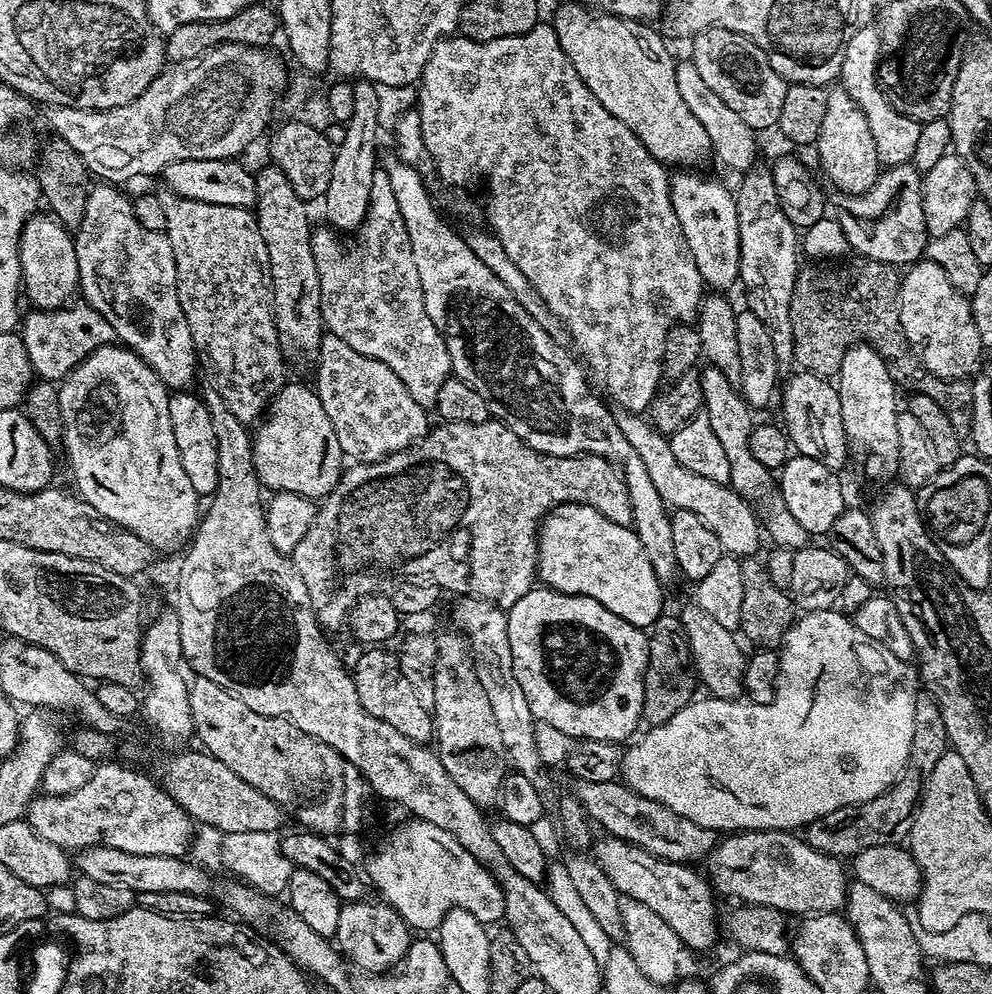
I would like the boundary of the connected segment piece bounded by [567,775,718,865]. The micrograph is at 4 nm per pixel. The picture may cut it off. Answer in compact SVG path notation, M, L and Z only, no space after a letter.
M573 775L567 779L573 798L584 807L583 815L593 825L601 824L607 835L630 842L658 858L673 860L675 864L691 865L696 862L692 860L707 858L718 843L718 833L714 830L698 826L698 822L682 818L682 814L674 814L674 810L662 806L662 802L642 798L619 779L610 782L582 782Z

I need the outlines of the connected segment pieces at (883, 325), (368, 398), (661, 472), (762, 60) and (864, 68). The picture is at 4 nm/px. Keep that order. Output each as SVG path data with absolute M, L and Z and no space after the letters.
M851 259L831 266L808 262L797 272L794 298L790 298L795 363L815 376L832 378L839 373L848 348L861 342L870 344L882 362L886 362L886 370L890 370L897 389L904 391L905 388L905 393L934 398L934 402L946 410L946 418L954 422L954 430L958 430L962 422L972 422L971 383L967 379L943 380L930 374L904 334L898 307L901 273L893 265L877 260Z
M326 334L320 339L320 359L315 365L314 391L325 400L328 396L356 396L356 453L351 457L361 464L373 464L424 439L430 431L429 413L402 386L402 378L374 358L358 354L342 338Z
M617 409L614 415L619 430L645 463L650 480L664 504L675 511L697 514L698 518L713 531L725 553L737 558L753 557L760 540L762 541L762 530L747 500L739 492L733 491L729 485L711 482L708 478L702 478L701 475L696 475L692 470L682 466L674 457L671 441L653 428L643 415L624 409Z
M711 28L691 37L692 53L690 59L698 66L698 74L706 81L706 86L746 122L753 130L760 128L775 129L780 123L782 101L786 98L788 84L770 66L766 54L748 36L738 34L734 30Z
M869 26L859 28L846 42L846 54L842 58L842 70L840 71L839 87L850 94L852 101L866 114L866 123L870 126L870 135L874 138L874 146L878 152L881 165L893 168L899 164L909 163L918 143L921 123L910 118L894 106L886 98L886 94L880 88L880 30L879 27Z

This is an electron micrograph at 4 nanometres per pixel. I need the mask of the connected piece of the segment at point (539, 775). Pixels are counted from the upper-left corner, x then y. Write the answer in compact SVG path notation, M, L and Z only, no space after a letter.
M459 597L454 603L452 618L454 625L466 637L475 662L477 676L494 710L494 722L498 722L498 731L502 733L502 746L511 767L534 784L534 788L545 802L551 802L556 792L552 789L552 780L547 776L546 765L538 758L534 746L534 726L530 702L526 702L522 686L519 686L513 670L513 655L510 652L508 634L508 615L503 608L488 603L484 599Z

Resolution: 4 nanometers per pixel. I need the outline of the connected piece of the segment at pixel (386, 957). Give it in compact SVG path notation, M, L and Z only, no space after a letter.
M365 898L341 903L334 943L345 961L353 965L356 963L363 973L384 974L403 961L410 943L410 929L391 906L383 902L371 904L370 900Z

